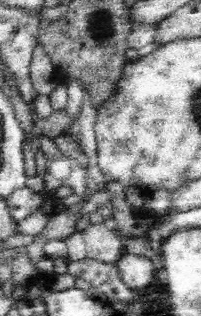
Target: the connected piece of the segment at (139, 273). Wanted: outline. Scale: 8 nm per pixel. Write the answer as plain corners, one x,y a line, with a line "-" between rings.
126,253
116,263
126,287
135,291
149,285
155,275
152,261
144,256

